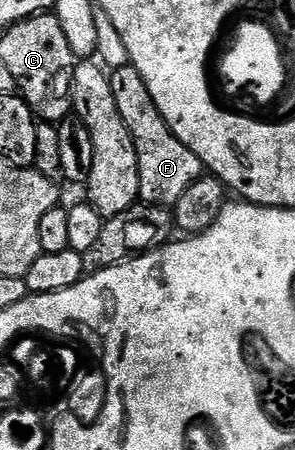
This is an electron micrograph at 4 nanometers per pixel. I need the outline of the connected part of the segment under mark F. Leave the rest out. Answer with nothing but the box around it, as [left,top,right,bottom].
[109,63,204,208]

